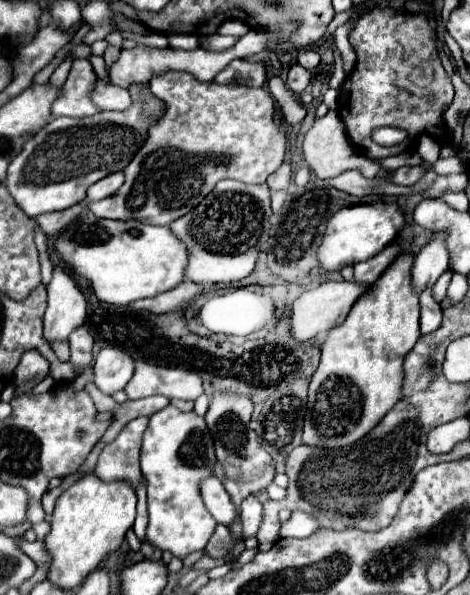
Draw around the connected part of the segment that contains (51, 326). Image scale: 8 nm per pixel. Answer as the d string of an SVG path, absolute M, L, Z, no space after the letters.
M56 265L48 283L48 309L44 315L44 337L64 341L86 319L86 297L72 273Z

